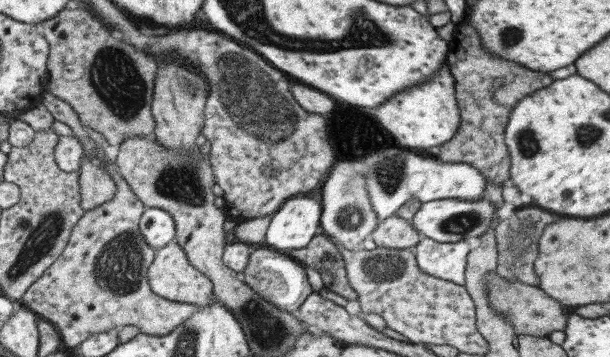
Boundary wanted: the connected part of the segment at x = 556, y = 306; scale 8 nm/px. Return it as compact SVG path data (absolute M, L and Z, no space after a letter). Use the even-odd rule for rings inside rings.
M491 272L486 275L486 293L490 307L502 313L519 335L548 336L553 331L563 331L570 312L563 312L563 305L547 295L542 288L530 286L520 281L511 281Z

